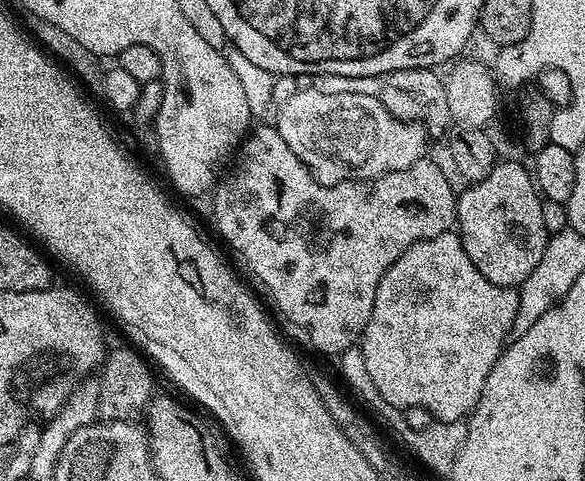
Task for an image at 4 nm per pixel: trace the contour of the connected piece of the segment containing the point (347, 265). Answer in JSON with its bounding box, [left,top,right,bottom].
[213,126,456,357]

